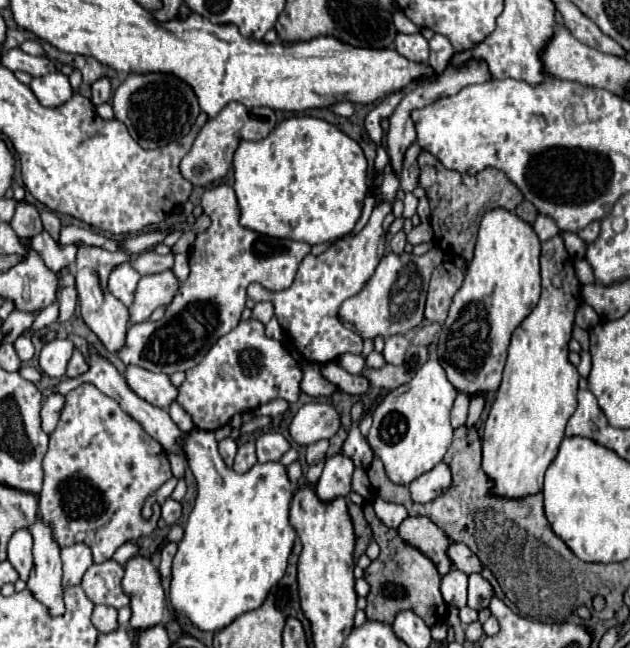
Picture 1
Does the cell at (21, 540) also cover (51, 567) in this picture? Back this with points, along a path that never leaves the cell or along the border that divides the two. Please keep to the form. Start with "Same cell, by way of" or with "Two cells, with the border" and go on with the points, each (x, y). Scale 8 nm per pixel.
Two cells, with the border (24, 585), (28, 582), (30, 571), (33, 569), (34, 566), (32, 557), (34, 540), (30, 529)

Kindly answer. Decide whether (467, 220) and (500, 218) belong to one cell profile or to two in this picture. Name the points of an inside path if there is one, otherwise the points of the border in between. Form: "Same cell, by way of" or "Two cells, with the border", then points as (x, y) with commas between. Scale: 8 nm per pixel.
Two cells, with the border (465, 264), (468, 264), (474, 258), (480, 219), (490, 209), (505, 208), (505, 210), (517, 214), (517, 216), (533, 225)

